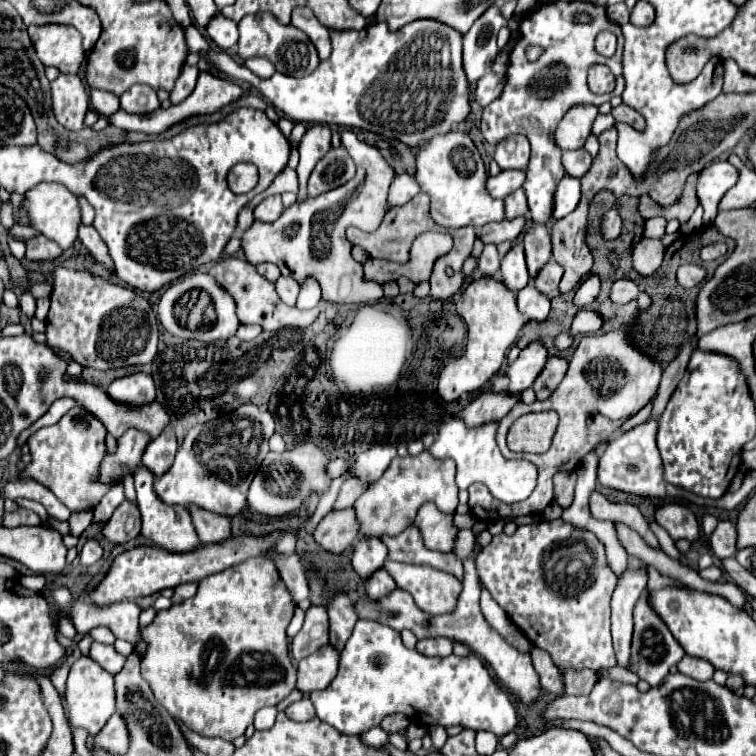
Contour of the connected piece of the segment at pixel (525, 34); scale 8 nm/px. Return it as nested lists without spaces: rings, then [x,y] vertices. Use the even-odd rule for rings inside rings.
[[[556,1],[542,5],[538,11],[532,11],[520,21],[520,41],[510,53],[510,65],[506,73],[506,87],[502,95],[492,101],[484,113],[482,113],[482,135],[488,143],[496,145],[500,139],[512,135],[512,133],[522,133],[528,137],[532,145],[532,155],[530,163],[526,169],[526,199],[528,199],[528,209],[532,215],[532,223],[552,223],[552,211],[554,211],[554,187],[556,183],[562,181],[566,171],[562,171],[562,155],[560,147],[554,143],[554,127],[558,121],[564,117],[564,113],[578,103],[592,103],[600,107],[602,103],[610,101],[614,95],[620,95],[624,89],[624,79],[622,79],[622,31],[616,23],[610,23],[606,9],[598,7],[594,3],[586,1]],[[574,15],[588,15],[590,23],[578,23],[574,21]],[[600,31],[612,31],[618,37],[618,49],[612,57],[604,57],[596,53],[594,49],[594,39]],[[528,45],[540,45],[544,47],[544,55],[530,63],[526,59],[526,47]],[[592,63],[602,63],[610,67],[616,87],[610,93],[598,95],[592,93],[586,81],[588,65]]]

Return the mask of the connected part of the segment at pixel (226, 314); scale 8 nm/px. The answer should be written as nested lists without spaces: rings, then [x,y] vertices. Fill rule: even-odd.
[[[212,283],[212,287],[206,289],[206,293],[214,299],[216,309],[216,325],[212,325],[210,331],[206,331],[206,341],[230,339],[240,325],[236,319],[236,307],[232,295],[226,293],[224,287],[220,287],[218,283]]]

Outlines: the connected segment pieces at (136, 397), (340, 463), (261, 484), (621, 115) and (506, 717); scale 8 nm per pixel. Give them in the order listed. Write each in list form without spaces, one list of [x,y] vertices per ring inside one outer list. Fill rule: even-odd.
[[[134,373],[122,379],[114,379],[106,389],[106,393],[116,403],[128,405],[128,407],[142,407],[142,405],[154,403],[154,397],[156,397],[154,381],[146,373]]]
[[[332,459],[327,466],[327,473],[328,475],[340,475],[340,473],[344,473],[350,465],[352,465],[352,461],[346,461],[346,459]]]
[[[302,443],[284,453],[268,453],[248,489],[248,507],[264,515],[284,515],[296,511],[312,491],[328,491],[332,479],[326,475],[326,463],[328,457],[314,443]]]
[[[618,105],[612,109],[612,117],[616,119],[616,123],[628,123],[632,127],[642,127],[642,117],[628,105]]]
[[[362,619],[354,625],[354,631],[346,641],[346,647],[340,655],[338,675],[332,679],[332,683],[326,689],[312,691],[310,701],[316,707],[318,719],[322,719],[324,723],[332,725],[334,729],[346,735],[362,735],[372,727],[378,727],[386,715],[394,715],[394,713],[400,713],[408,717],[410,723],[424,725],[424,727],[460,725],[474,731],[480,729],[492,731],[498,737],[508,735],[518,723],[516,709],[508,693],[492,679],[492,675],[488,673],[486,665],[480,661],[478,655],[468,653],[466,657],[456,657],[456,655],[426,657],[420,655],[416,649],[406,649],[400,639],[400,633],[394,631],[392,627],[374,621],[362,621]]]

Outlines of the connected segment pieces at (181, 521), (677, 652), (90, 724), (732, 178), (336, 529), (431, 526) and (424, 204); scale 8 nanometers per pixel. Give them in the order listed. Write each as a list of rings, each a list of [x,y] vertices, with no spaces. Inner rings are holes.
[[[140,465],[140,469],[134,473],[134,485],[136,485],[136,501],[142,513],[142,535],[148,537],[150,541],[154,541],[156,545],[174,551],[174,553],[184,553],[190,551],[194,547],[200,545],[200,539],[194,531],[190,513],[184,507],[166,507],[166,503],[162,503],[162,499],[158,499],[158,495],[154,495],[154,475],[150,475],[150,471],[146,471],[146,467]]]
[[[646,593],[640,597],[640,601],[634,607],[634,637],[632,637],[632,653],[630,653],[630,671],[638,673],[640,679],[648,681],[652,687],[658,685],[670,671],[672,665],[676,665],[684,657],[684,649],[678,645],[678,641],[670,635],[668,627],[660,621],[660,617],[650,609],[646,601]]]
[[[80,657],[72,667],[66,681],[66,713],[70,727],[84,727],[88,733],[98,733],[110,719],[114,709],[114,677],[104,671],[90,657]]]
[[[718,161],[708,167],[698,177],[698,201],[706,213],[706,225],[710,225],[718,213],[718,203],[722,195],[738,181],[738,169],[728,161]]]
[[[354,507],[332,509],[314,529],[314,539],[332,553],[342,553],[354,545],[358,537],[358,519],[354,519]]]
[[[424,503],[416,515],[416,527],[424,539],[428,549],[436,549],[440,553],[454,553],[458,527],[454,525],[454,515],[446,515],[438,511],[434,503]]]
[[[418,193],[414,199],[410,199],[410,203],[402,205],[402,207],[388,207],[380,227],[372,233],[364,233],[358,231],[356,227],[350,227],[346,231],[346,237],[350,239],[350,243],[360,245],[370,257],[374,259],[386,259],[386,261],[394,261],[394,263],[406,263],[410,259],[410,245],[412,241],[424,233],[424,231],[442,231],[442,227],[438,227],[428,211],[428,195],[426,193]]]

